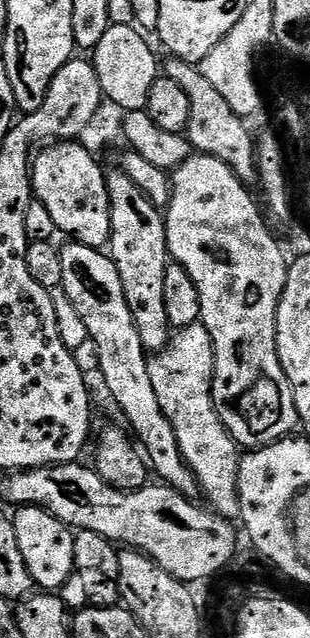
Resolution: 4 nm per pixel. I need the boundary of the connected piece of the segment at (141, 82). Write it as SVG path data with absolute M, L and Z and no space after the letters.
M110 25L107 35L99 39L97 48L91 53L104 100L114 101L121 111L145 109L149 103L151 87L159 76L159 61L157 65L152 47L140 36L144 37L133 25Z

